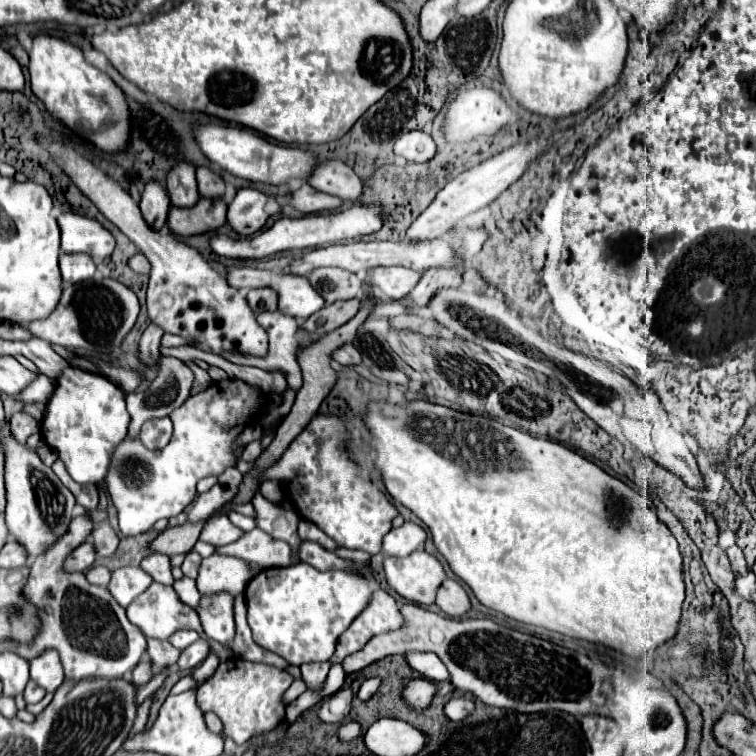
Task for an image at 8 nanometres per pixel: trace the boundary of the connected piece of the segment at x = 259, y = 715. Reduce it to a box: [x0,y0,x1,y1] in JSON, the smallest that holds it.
[196,657,292,745]

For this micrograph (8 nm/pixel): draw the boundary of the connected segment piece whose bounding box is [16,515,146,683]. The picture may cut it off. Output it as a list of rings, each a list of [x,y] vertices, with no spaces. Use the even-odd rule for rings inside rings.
[[[88,515],[74,517],[64,541],[54,545],[46,557],[38,557],[38,561],[32,563],[26,597],[30,597],[34,605],[42,605],[46,629],[42,629],[38,641],[34,641],[30,649],[16,649],[16,653],[26,661],[36,659],[48,649],[58,651],[64,667],[64,677],[66,681],[74,683],[84,679],[124,679],[140,663],[146,651],[146,637],[142,637],[140,629],[128,621],[124,607],[120,607],[114,597],[110,597],[108,589],[90,585],[84,573],[68,573],[64,569],[66,557],[78,545],[88,541],[92,531],[94,523]]]

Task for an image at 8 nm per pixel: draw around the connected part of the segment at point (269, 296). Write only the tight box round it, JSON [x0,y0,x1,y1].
[248,287,278,313]

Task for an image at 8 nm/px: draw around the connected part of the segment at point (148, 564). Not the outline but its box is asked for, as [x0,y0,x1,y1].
[140,553,174,585]

